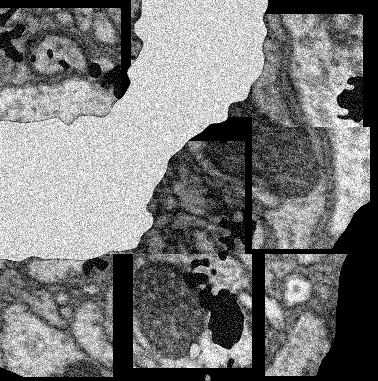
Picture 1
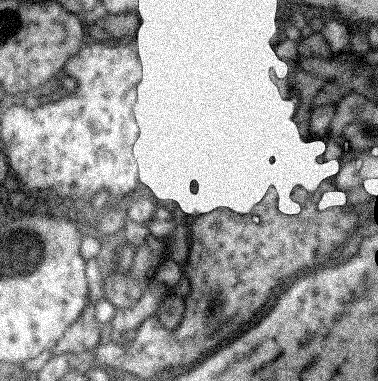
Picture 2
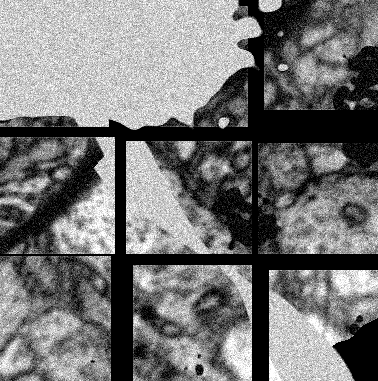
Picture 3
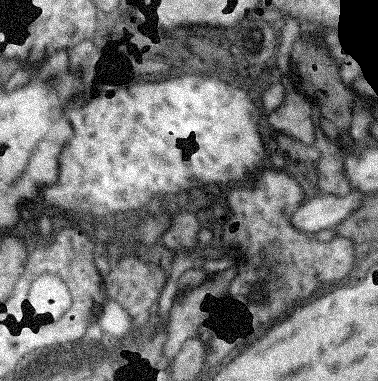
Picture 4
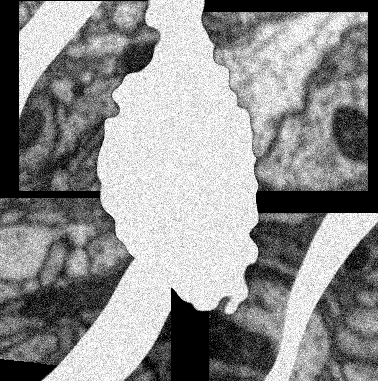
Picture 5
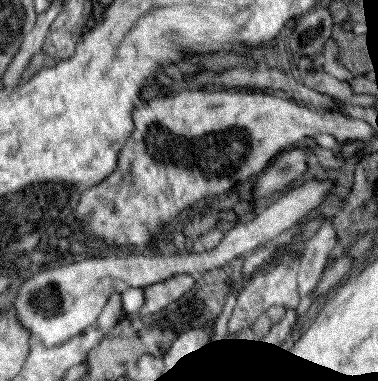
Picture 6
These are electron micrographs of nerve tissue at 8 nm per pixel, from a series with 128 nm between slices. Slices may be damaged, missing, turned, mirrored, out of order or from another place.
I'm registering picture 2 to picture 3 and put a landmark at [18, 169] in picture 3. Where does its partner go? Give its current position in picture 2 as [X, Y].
[307, 78]

